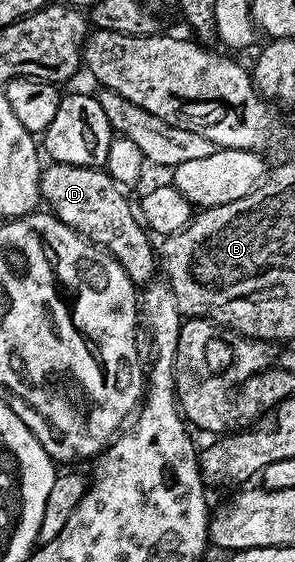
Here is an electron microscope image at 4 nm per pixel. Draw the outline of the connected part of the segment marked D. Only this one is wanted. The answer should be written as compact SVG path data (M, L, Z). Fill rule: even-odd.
M46 163L41 170L41 200L47 205L48 211L57 219L61 220L71 230L75 230L84 240L90 240L92 244L101 248L131 278L135 286L145 286L154 279L159 268L159 258L155 253L155 244L152 244L150 233L144 223L139 219L138 213L129 205L129 200L116 182L109 177L109 173L99 168L88 168L87 166L71 166L70 164Z

